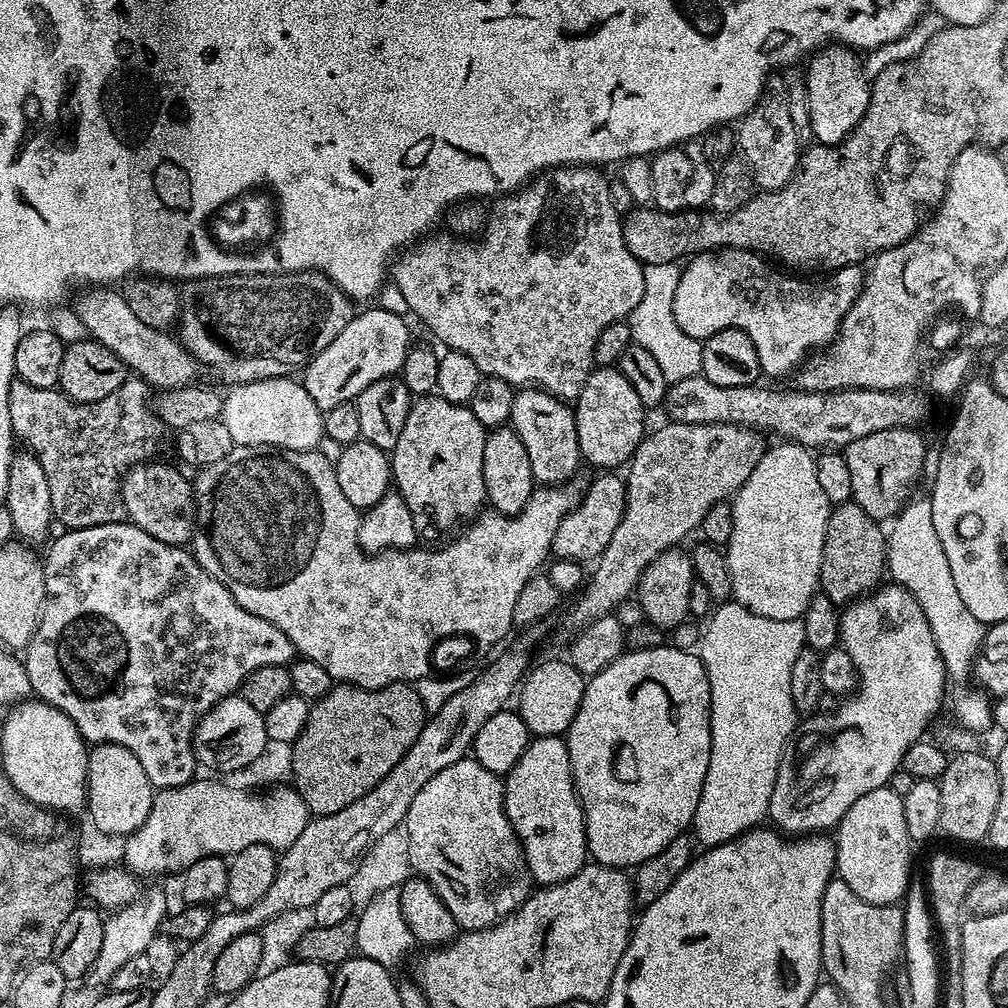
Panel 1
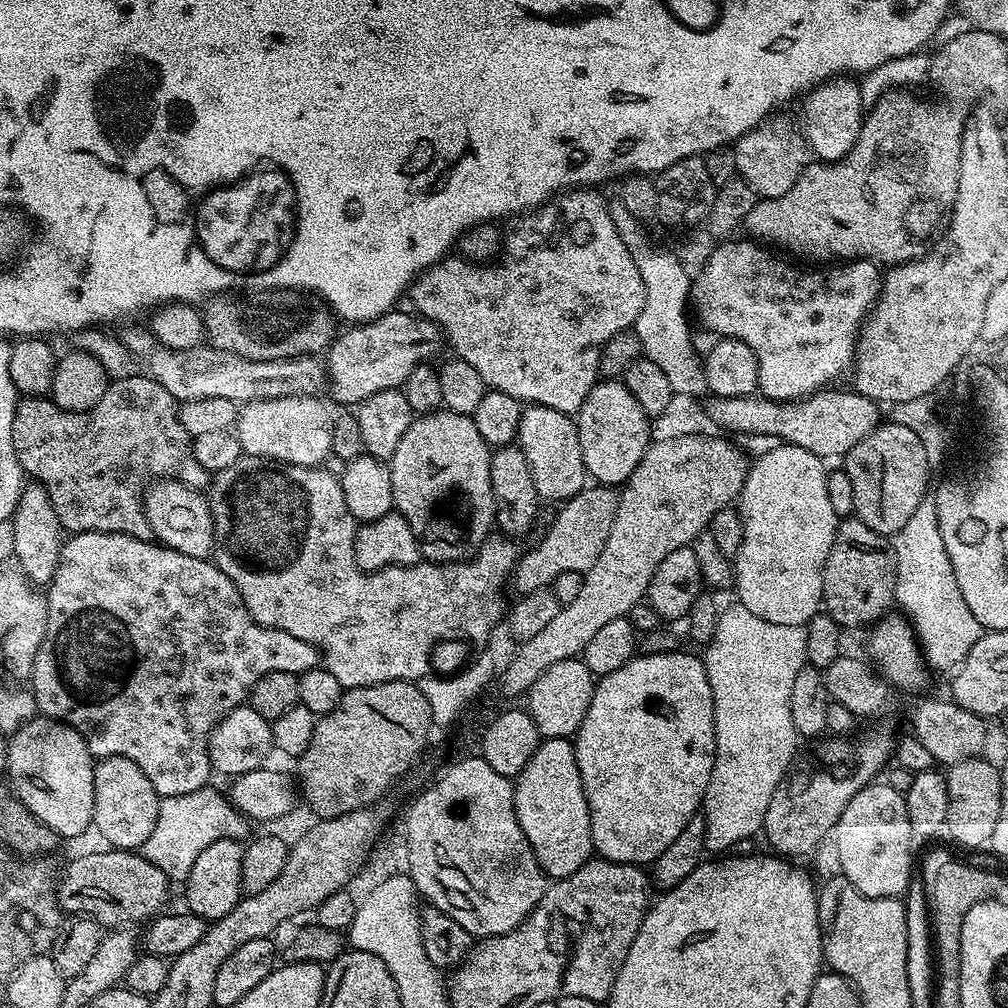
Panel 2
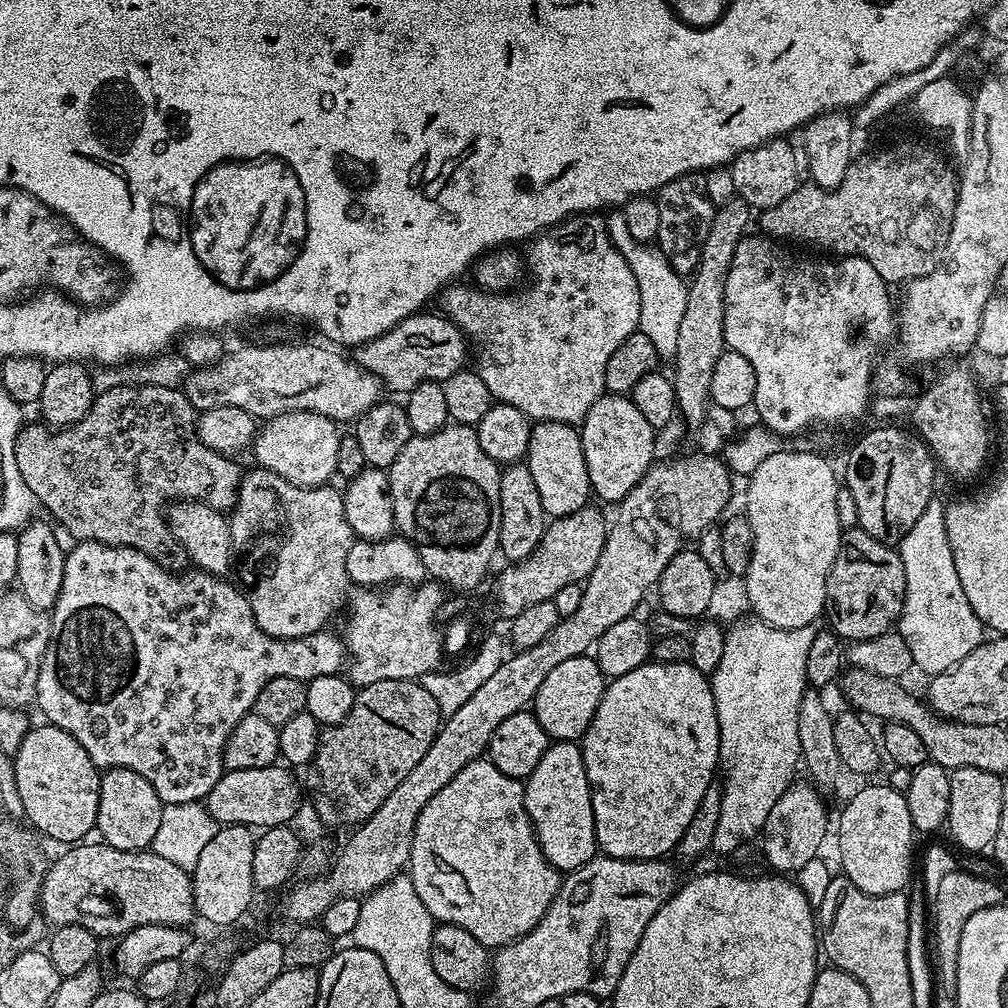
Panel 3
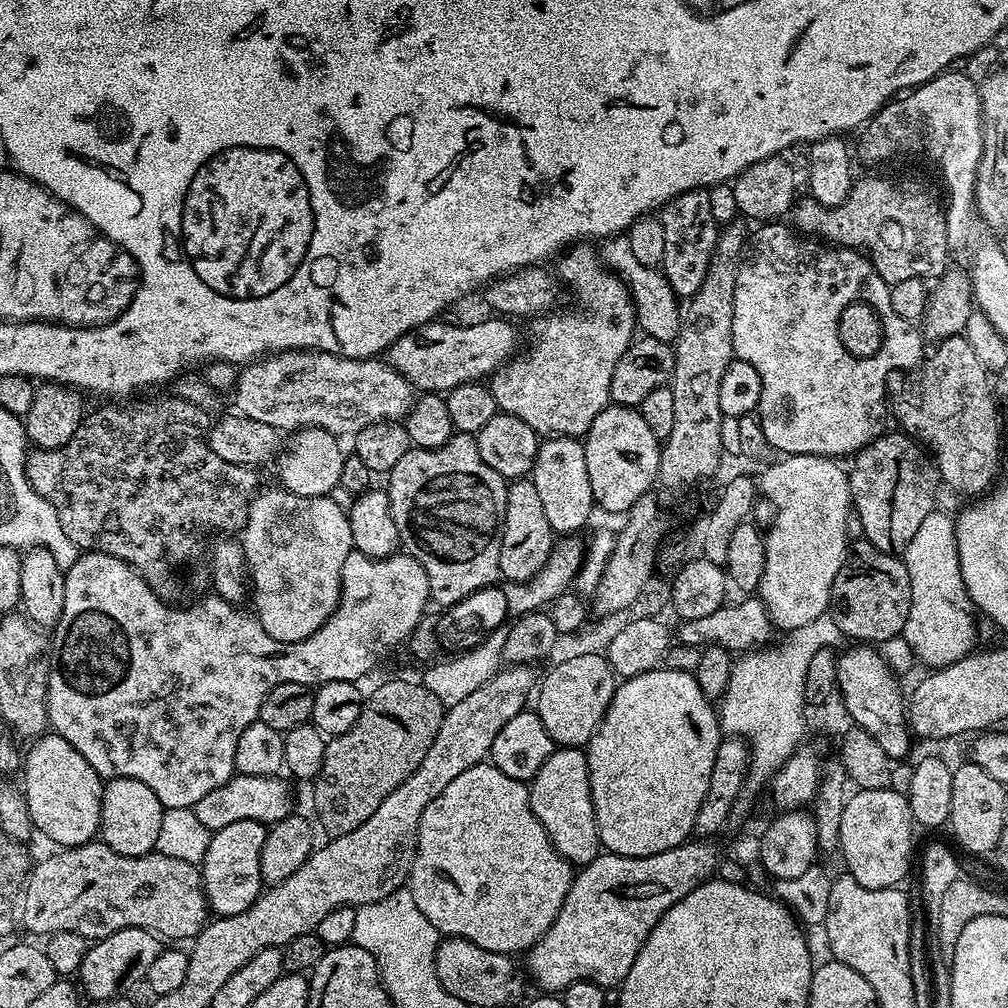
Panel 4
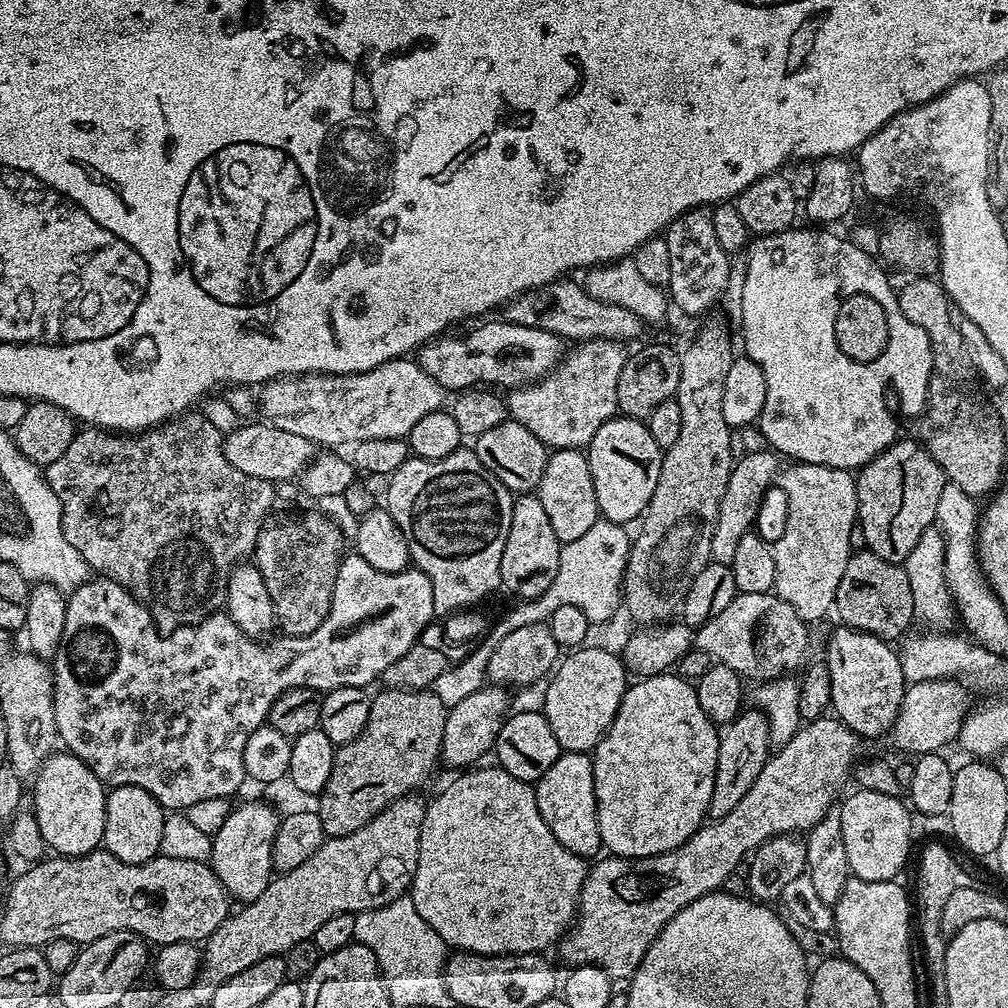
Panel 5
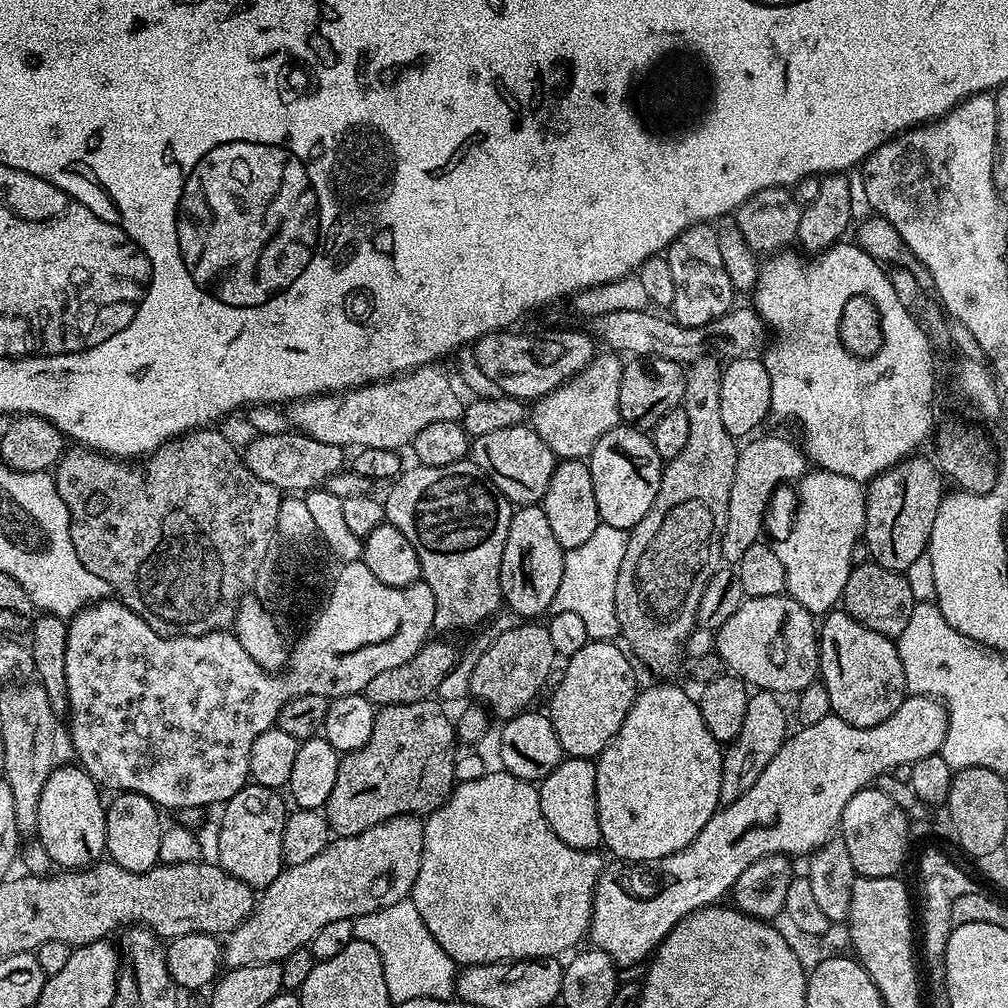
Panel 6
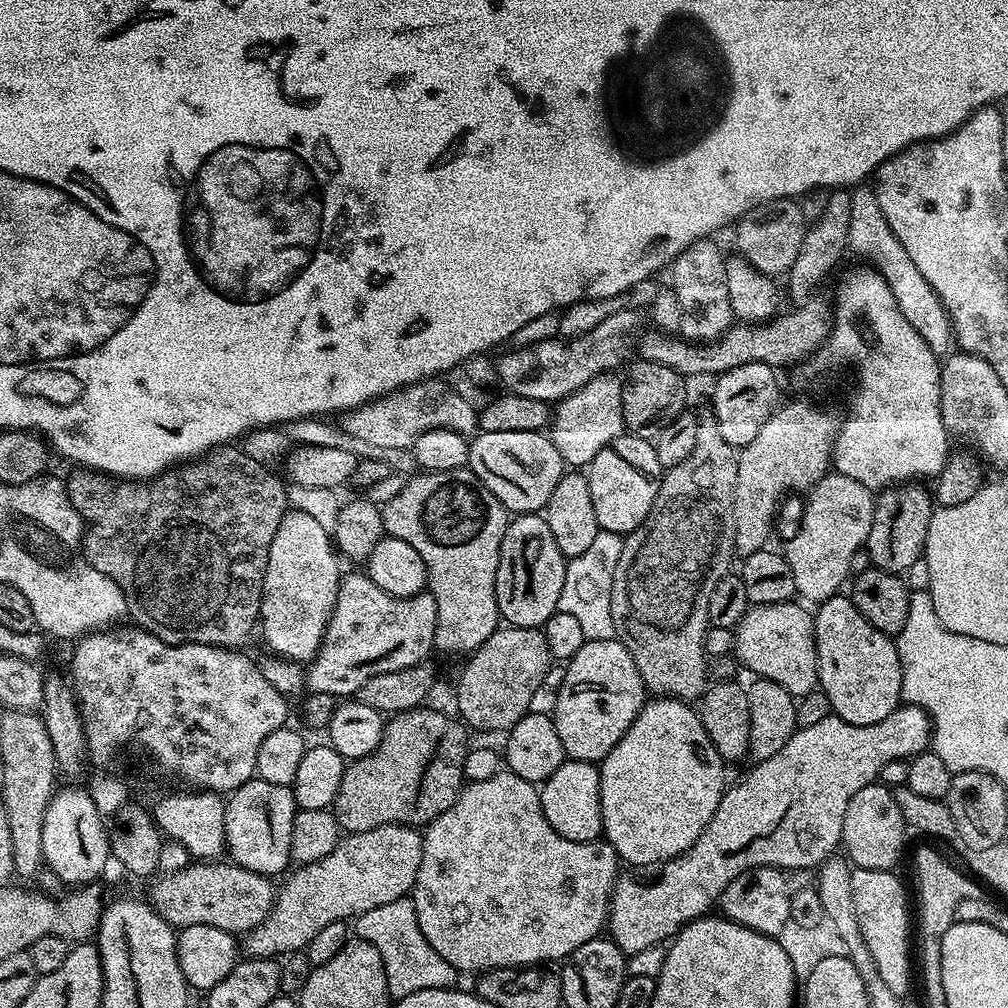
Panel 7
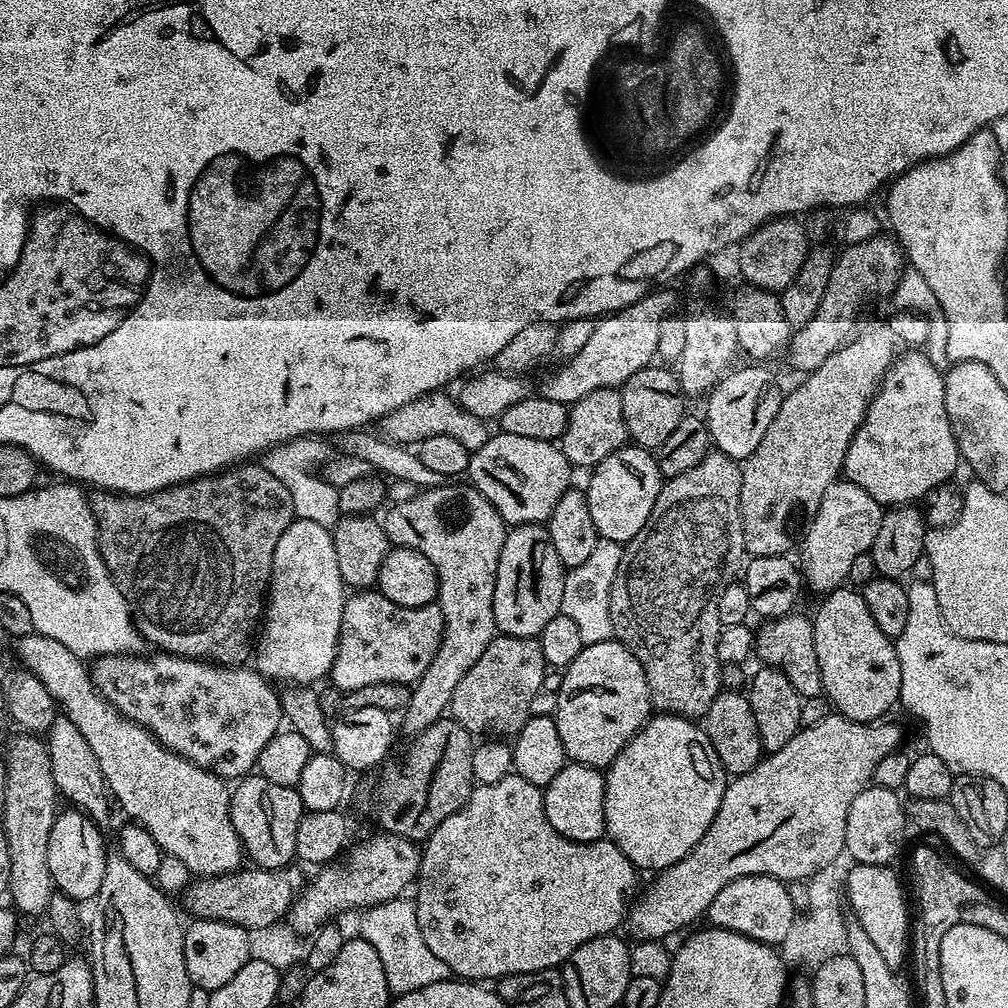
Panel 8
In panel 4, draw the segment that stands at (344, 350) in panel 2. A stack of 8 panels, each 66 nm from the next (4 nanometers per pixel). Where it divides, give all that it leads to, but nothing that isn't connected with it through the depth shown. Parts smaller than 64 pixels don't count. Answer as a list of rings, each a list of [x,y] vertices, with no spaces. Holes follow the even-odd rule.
[[[437,318],[415,328],[413,332],[402,334],[386,353],[386,359],[424,394],[447,394],[452,388],[463,384],[474,384],[491,377],[504,364],[517,355],[520,332],[508,318],[488,318],[480,320],[469,328],[460,324],[443,324]]]

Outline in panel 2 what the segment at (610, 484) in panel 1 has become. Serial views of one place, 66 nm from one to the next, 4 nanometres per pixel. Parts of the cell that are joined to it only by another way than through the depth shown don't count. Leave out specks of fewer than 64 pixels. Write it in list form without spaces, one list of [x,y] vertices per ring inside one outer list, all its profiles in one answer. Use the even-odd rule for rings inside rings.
[[[585,486],[578,494],[559,505],[552,525],[544,532],[544,537],[516,561],[510,577],[511,587],[517,588],[520,596],[534,590],[549,587],[562,574],[586,573],[598,562],[602,546],[614,526],[614,514],[618,510],[618,492],[612,486]]]

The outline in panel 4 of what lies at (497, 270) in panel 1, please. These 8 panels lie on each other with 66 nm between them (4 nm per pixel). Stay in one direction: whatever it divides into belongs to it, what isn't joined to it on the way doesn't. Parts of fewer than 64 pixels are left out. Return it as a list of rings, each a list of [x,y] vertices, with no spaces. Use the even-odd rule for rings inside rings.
[[[577,242],[559,257],[560,265],[554,268],[555,275],[565,285],[572,287],[572,292],[585,304],[584,312],[553,311],[533,319],[532,332],[536,341],[532,344],[528,356],[517,355],[501,366],[490,377],[490,387],[494,394],[497,409],[514,418],[522,418],[530,430],[534,430],[541,438],[553,436],[570,436],[583,438],[588,435],[590,426],[598,414],[607,408],[612,394],[610,382],[614,379],[614,368],[622,354],[632,345],[634,333],[638,328],[636,306],[632,303],[632,295],[628,286],[608,267],[599,251],[595,252],[588,242]]]

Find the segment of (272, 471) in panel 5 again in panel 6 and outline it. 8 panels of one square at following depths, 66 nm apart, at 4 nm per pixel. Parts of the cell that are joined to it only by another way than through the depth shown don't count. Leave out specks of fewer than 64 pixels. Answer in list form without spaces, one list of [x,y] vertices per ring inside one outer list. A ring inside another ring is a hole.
[[[296,430],[258,436],[245,448],[242,455],[244,464],[256,477],[270,482],[281,492],[308,492],[317,489],[341,471],[346,462],[346,454],[342,448],[332,443],[320,442]]]

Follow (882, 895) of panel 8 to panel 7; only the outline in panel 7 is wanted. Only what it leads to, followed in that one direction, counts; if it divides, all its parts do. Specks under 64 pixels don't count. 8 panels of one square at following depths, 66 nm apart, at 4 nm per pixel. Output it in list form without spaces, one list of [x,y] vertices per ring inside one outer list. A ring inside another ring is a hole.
[[[853,867],[850,885],[862,937],[886,986],[901,998],[907,997],[914,980],[914,956],[908,953],[908,896],[904,884],[892,870],[866,870]]]

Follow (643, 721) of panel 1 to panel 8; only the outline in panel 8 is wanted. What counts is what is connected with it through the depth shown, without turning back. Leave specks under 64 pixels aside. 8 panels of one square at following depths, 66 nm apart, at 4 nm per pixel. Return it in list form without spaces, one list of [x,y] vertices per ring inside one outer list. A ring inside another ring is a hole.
[[[675,714],[653,715],[604,772],[604,830],[607,839],[630,858],[637,870],[674,866],[674,862],[686,858],[686,854],[698,846],[702,834],[710,830],[710,822],[714,822],[714,814],[718,814],[718,806],[722,806],[722,794],[728,781],[718,754],[714,754],[714,746],[710,746],[710,738],[695,719]]]

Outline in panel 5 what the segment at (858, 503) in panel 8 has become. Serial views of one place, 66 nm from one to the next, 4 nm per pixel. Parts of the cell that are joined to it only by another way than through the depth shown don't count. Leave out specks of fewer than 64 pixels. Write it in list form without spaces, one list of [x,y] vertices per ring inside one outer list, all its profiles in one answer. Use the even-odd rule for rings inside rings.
[[[792,462],[789,468],[779,473],[778,488],[784,491],[788,499],[788,513],[784,516],[784,529],[780,537],[774,540],[772,553],[776,563],[776,587],[777,596],[780,596],[805,622],[820,620],[827,612],[833,611],[836,595],[838,594],[838,582],[842,582],[842,570],[846,570],[848,557],[854,549],[850,542],[850,534],[857,527],[858,494],[856,493],[856,476],[846,468],[831,468],[830,466],[814,466],[813,464],[801,464]]]

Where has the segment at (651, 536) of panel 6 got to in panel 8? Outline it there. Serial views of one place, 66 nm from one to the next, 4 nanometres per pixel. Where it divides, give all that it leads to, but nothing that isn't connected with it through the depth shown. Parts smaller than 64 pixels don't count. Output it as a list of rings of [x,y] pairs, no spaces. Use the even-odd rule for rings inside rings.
[[[709,450],[698,466],[661,483],[646,526],[624,545],[622,562],[618,562],[618,574],[614,574],[614,586],[610,590],[612,635],[638,658],[650,686],[653,705],[665,713],[703,718],[710,702],[722,690],[718,598],[725,586],[737,579],[746,560],[741,494],[741,461]]]

